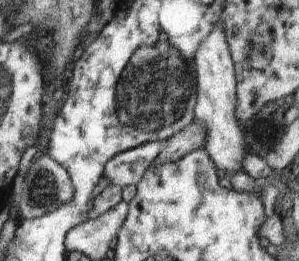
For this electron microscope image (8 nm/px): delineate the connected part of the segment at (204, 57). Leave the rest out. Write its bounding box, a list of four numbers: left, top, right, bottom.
[193,22,247,175]

